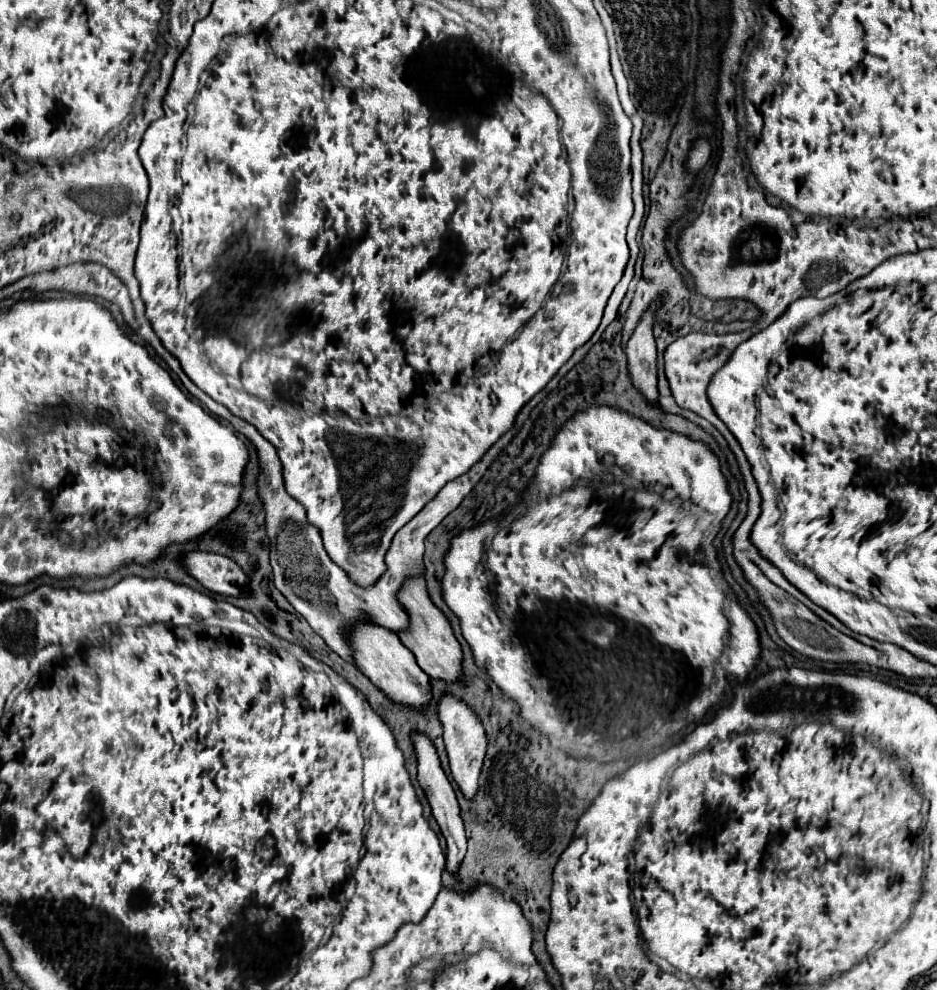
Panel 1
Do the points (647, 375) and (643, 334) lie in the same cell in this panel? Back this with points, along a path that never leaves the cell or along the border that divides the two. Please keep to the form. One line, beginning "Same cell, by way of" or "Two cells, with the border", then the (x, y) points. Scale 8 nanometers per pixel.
Same cell, by way of (648, 355)

